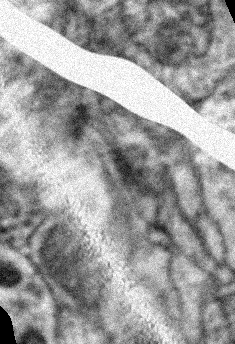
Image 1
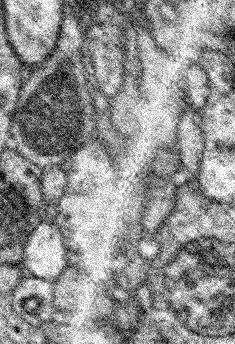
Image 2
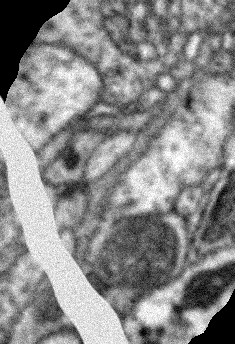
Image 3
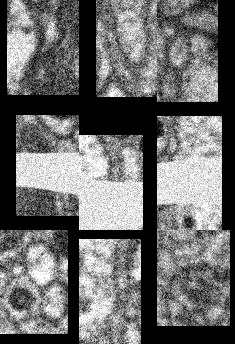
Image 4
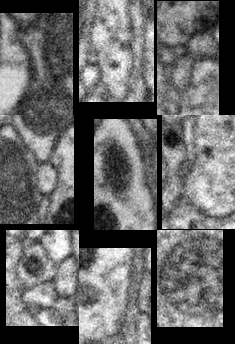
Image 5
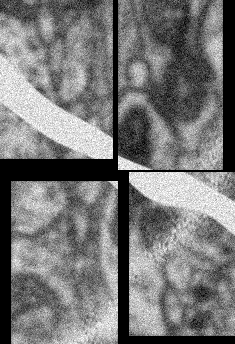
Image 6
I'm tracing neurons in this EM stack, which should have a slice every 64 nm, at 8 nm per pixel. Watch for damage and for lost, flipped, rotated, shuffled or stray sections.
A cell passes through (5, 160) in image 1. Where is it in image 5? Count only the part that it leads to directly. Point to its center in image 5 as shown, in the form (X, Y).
(57, 242)

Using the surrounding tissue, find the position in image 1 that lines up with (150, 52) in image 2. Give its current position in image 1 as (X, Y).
(194, 308)

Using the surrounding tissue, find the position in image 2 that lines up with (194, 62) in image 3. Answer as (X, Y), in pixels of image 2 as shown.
(138, 285)

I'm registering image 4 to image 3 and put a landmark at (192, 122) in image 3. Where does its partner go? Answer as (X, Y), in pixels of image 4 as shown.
(89, 269)

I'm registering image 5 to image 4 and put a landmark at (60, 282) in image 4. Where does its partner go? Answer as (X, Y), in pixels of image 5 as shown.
(75, 253)

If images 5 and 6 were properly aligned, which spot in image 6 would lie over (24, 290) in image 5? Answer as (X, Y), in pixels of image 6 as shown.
(209, 325)

